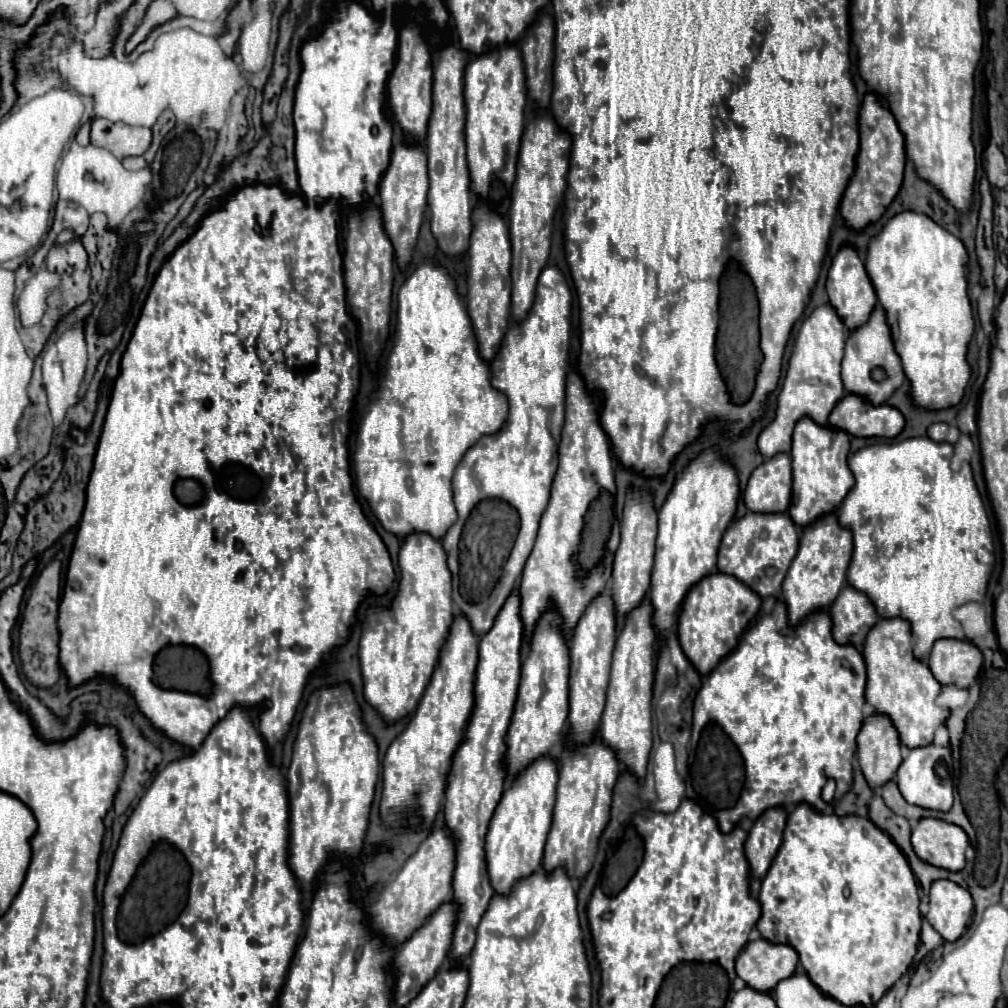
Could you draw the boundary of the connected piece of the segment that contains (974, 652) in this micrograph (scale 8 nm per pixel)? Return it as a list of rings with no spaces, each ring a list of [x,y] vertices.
[[[942,638],[932,646],[928,666],[940,684],[970,688],[980,672],[982,654],[970,640]]]

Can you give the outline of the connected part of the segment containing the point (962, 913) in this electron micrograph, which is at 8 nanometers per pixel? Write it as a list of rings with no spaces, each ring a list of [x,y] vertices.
[[[936,880],[930,888],[930,910],[926,920],[948,942],[962,936],[972,918],[972,896],[952,880]]]

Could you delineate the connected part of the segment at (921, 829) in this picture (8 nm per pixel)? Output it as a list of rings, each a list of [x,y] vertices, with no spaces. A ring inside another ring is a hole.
[[[922,818],[912,830],[912,846],[924,862],[956,872],[964,868],[968,836],[956,824],[938,818]]]

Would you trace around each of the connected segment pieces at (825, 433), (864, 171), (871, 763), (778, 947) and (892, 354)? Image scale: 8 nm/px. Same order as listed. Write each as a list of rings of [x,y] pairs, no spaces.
[[[808,416],[798,420],[790,450],[794,488],[792,488],[792,502],[788,506],[788,514],[798,526],[808,526],[824,512],[836,510],[844,500],[846,492],[854,486],[854,476],[848,468],[848,450],[850,450],[848,440],[850,436],[844,430],[832,426],[820,426]]]
[[[868,92],[862,100],[862,108],[858,116],[858,132],[860,132],[860,148],[856,156],[856,170],[844,192],[842,210],[840,210],[846,224],[856,230],[864,228],[866,224],[882,216],[882,212],[888,208],[888,204],[894,200],[894,196],[900,190],[904,164],[906,164],[904,136],[890,108],[886,108],[886,104],[882,104],[882,100],[874,92]]]
[[[870,714],[856,736],[856,744],[858,762],[868,784],[872,788],[886,784],[902,762],[900,736],[892,720],[886,714]]]
[[[764,938],[750,940],[736,958],[736,974],[762,992],[772,992],[780,980],[796,972],[796,966],[798,954],[794,948]]]
[[[878,324],[876,328],[858,326],[856,330],[850,330],[842,360],[842,382],[846,392],[860,394],[872,404],[884,404],[892,396],[892,392],[902,386],[904,380],[906,374],[902,372],[902,362],[898,352],[894,350],[890,328],[886,324]]]

